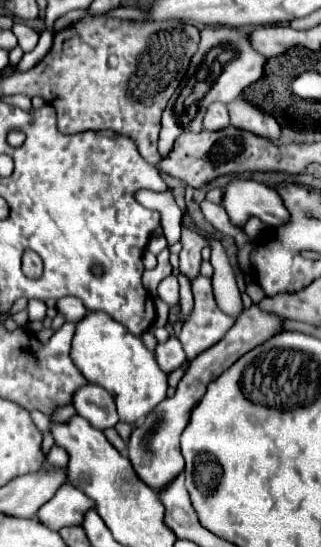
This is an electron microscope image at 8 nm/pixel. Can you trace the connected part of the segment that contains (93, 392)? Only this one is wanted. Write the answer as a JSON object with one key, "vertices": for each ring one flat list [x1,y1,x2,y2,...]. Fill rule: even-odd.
{"vertices":[[86,383,80,389,76,389,72,405,78,411,78,415,88,419,96,429,104,431,118,423,114,397,108,395,100,385]]}

